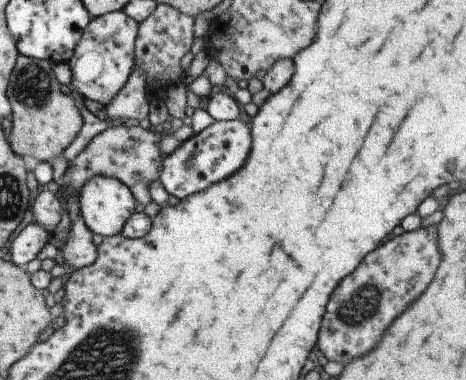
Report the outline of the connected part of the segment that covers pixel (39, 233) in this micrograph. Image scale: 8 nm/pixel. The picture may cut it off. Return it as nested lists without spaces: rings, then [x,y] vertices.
[[[38,223],[28,224],[19,234],[12,240],[12,262],[18,266],[28,264],[48,243],[48,235],[50,231],[43,225]]]

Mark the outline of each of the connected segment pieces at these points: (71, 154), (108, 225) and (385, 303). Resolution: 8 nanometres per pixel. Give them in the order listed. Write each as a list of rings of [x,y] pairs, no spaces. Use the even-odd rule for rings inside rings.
[[[72,84],[69,85],[69,88],[71,96],[74,98],[74,101],[82,114],[82,121],[84,124],[82,124],[82,130],[78,132],[76,140],[62,152],[62,157],[66,162],[70,162],[76,158],[76,156],[78,156],[78,154],[80,154],[98,134],[108,128],[122,125],[123,122],[125,122],[124,118],[116,118],[116,120],[108,121],[104,117],[100,117],[100,115],[91,113],[84,105],[84,97],[79,91]]]
[[[94,175],[83,184],[79,192],[79,204],[83,220],[93,234],[109,237],[118,235],[128,217],[135,212],[136,199],[121,180],[106,175]]]
[[[436,228],[404,232],[370,252],[360,266],[332,292],[318,338],[318,348],[322,354],[328,360],[346,364],[354,356],[362,356],[372,350],[382,332],[390,326],[392,318],[404,312],[426,290],[438,264],[440,248]]]

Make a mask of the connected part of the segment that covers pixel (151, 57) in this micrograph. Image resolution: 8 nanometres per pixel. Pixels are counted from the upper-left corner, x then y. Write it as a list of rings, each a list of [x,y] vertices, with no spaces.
[[[160,3],[150,16],[147,16],[139,23],[138,36],[135,42],[135,66],[142,67],[147,74],[147,84],[155,78],[165,80],[166,84],[174,84],[183,82],[181,76],[184,70],[180,67],[180,60],[186,52],[190,51],[192,41],[194,40],[194,19],[193,16],[188,16],[179,10],[176,10],[169,4]]]

